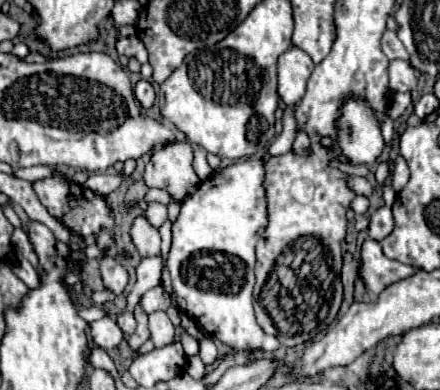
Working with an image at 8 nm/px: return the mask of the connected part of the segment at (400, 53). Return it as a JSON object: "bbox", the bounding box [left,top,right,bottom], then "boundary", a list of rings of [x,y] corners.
{"bbox":[381,30,407,60],"boundary":[[[385,30],[383,38],[381,38],[381,48],[389,60],[395,60],[395,58],[407,60],[407,50],[401,44],[401,40],[397,38],[397,32],[393,32],[393,30]]]}

